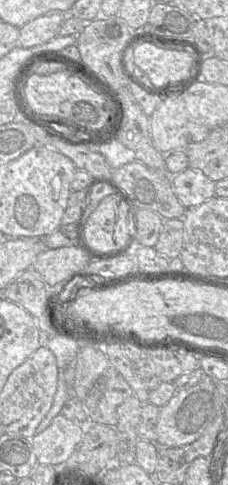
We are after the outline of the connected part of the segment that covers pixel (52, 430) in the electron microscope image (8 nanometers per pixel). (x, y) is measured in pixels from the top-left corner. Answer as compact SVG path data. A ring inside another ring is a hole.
M61 413L49 426L31 438L38 465L62 466L81 442L83 424L74 423Z

